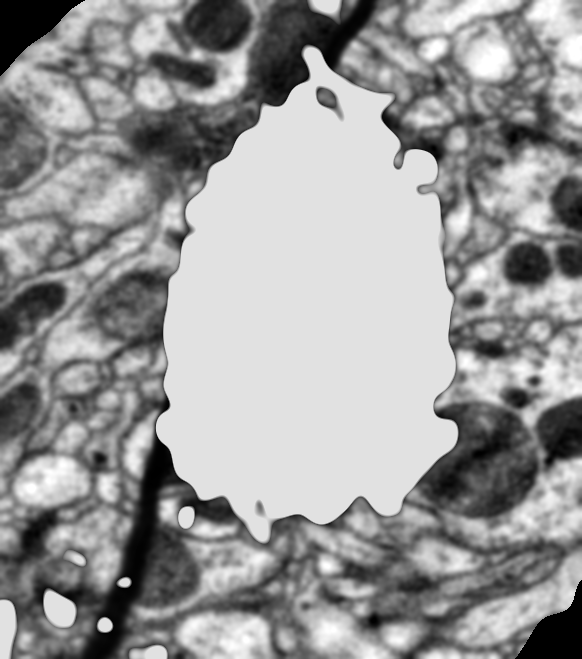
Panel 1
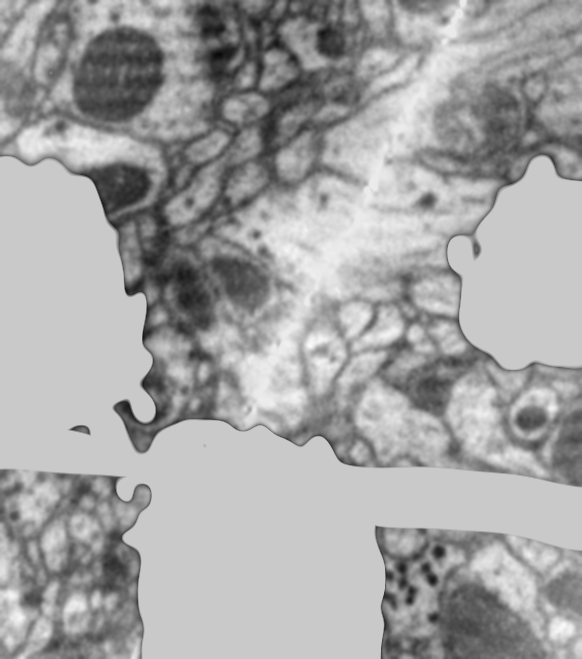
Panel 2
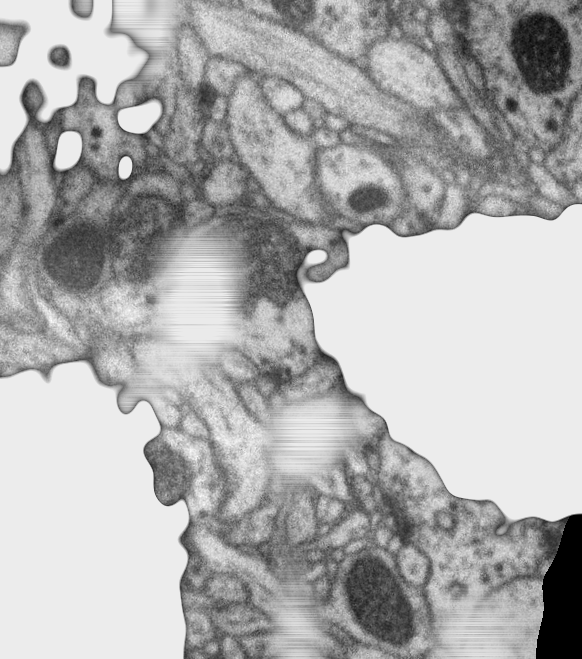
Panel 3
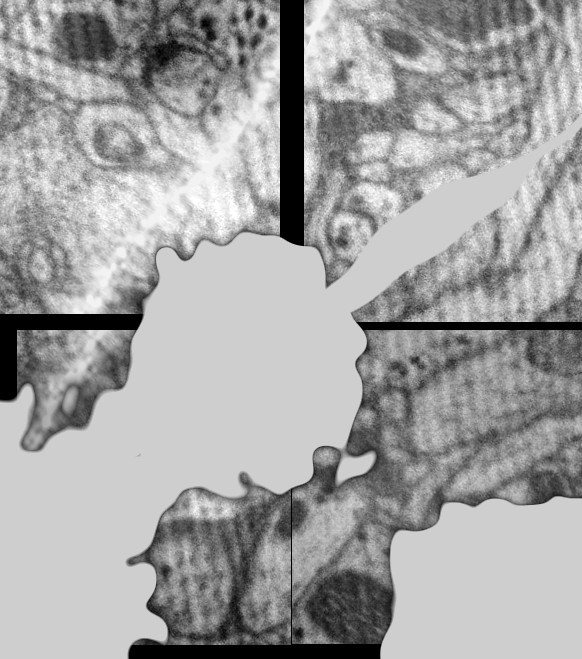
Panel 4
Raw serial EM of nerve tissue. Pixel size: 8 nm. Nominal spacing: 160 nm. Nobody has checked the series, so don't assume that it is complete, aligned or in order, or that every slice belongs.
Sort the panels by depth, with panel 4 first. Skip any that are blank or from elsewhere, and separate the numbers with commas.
4, 2, 3, 1

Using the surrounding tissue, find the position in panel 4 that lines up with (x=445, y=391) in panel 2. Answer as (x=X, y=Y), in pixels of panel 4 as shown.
(x=354, y=110)

